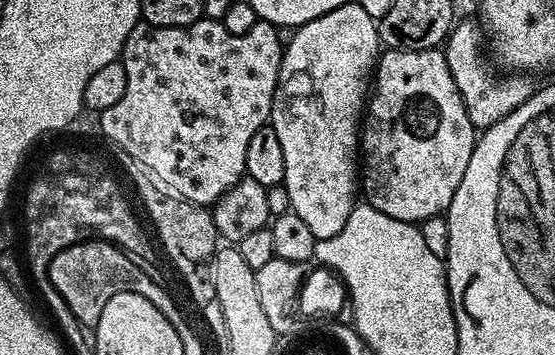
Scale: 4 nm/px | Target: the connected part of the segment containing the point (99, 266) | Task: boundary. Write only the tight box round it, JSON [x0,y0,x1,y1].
[47,241,171,327]

